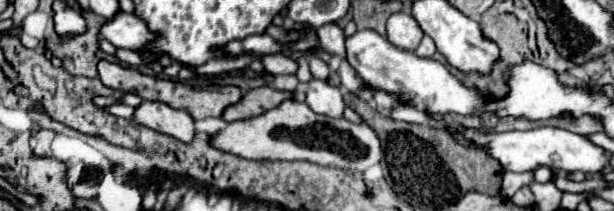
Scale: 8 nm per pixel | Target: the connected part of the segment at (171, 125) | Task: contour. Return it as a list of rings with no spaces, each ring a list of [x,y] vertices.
[[[143,102],[135,110],[135,122],[169,134],[181,142],[191,142],[195,136],[195,124],[191,114],[187,110],[171,108],[163,102]]]

